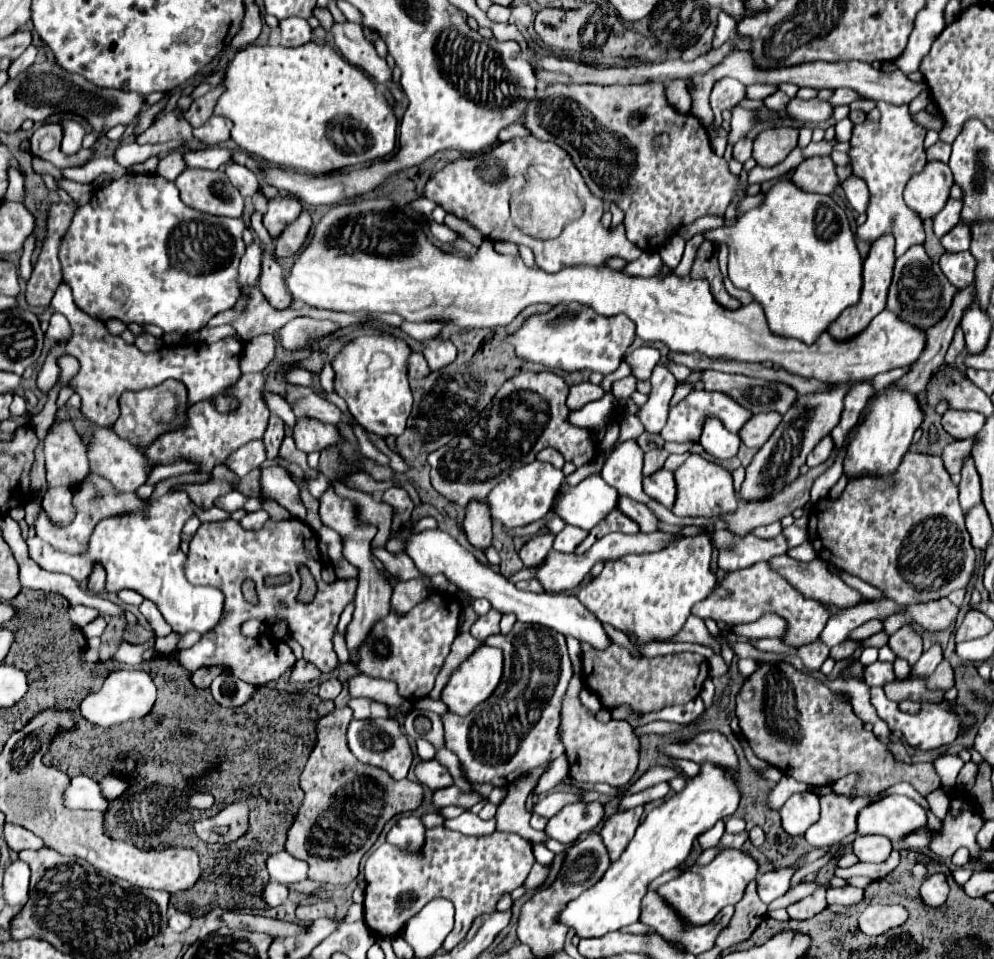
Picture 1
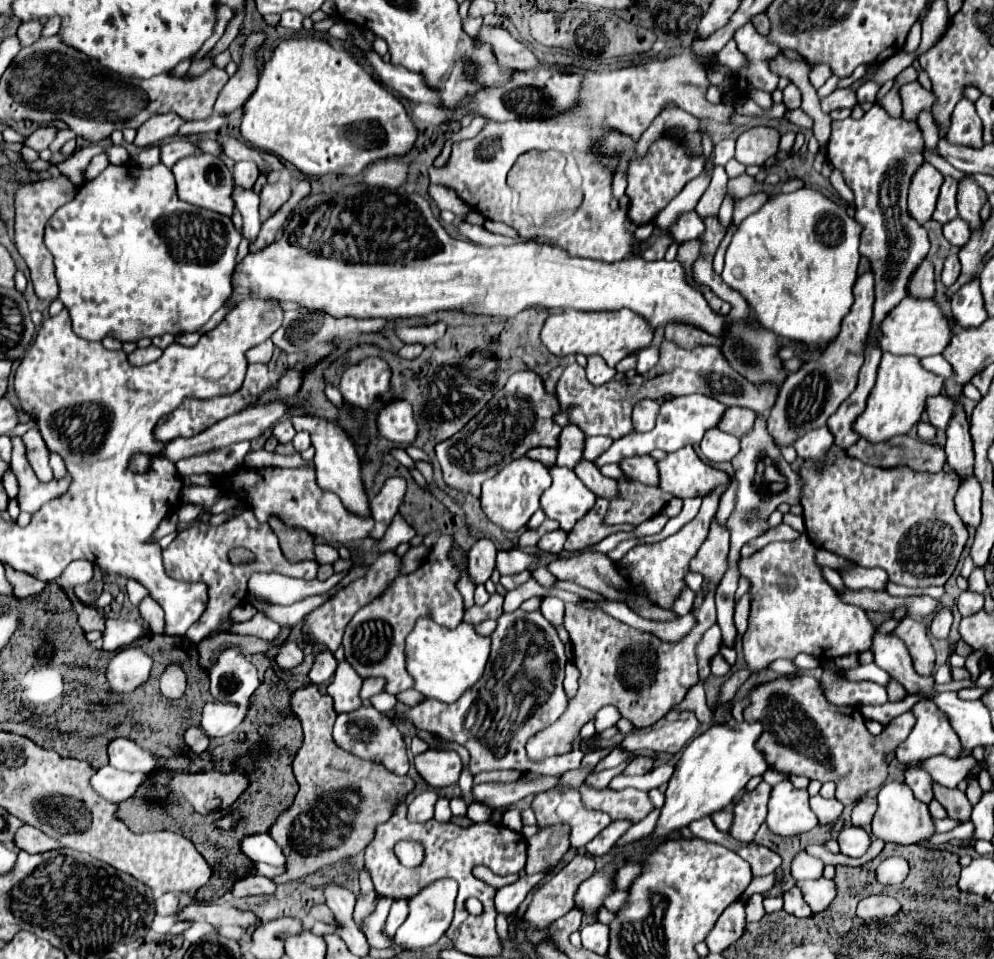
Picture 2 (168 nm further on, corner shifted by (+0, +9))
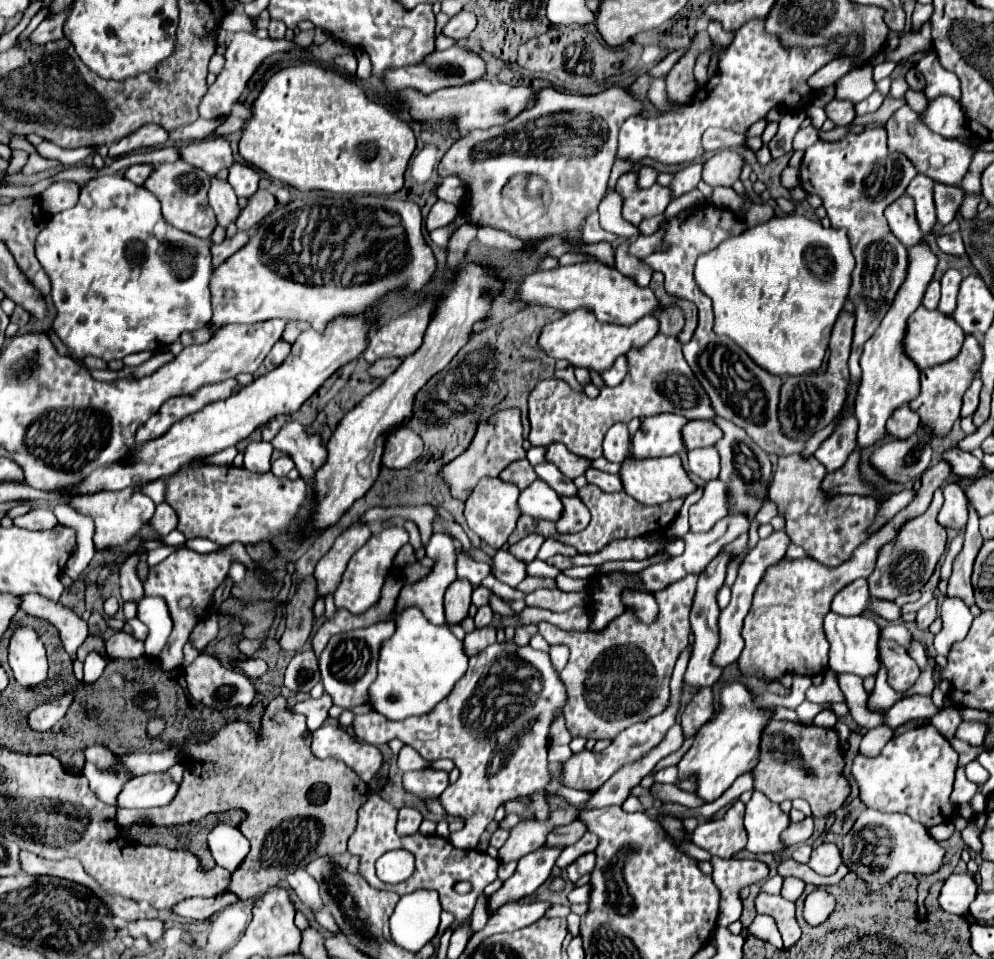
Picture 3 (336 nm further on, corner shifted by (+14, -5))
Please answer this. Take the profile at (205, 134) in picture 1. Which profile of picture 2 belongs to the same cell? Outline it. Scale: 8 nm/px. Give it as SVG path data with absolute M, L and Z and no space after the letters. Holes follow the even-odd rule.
M254 33L248 37L244 47L244 61L238 67L238 71L230 77L230 81L224 85L224 89L220 91L214 105L214 113L228 117L236 109L240 109L244 101L250 97L250 93L256 89L258 71L254 63L254 51L258 45L262 45L262 41L264 41L262 33Z

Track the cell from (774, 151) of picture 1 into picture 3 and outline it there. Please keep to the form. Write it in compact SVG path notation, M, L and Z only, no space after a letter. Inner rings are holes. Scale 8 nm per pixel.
M734 149L718 151L704 163L702 181L708 183L710 187L732 187L732 183L738 181L742 165L744 157L738 151Z

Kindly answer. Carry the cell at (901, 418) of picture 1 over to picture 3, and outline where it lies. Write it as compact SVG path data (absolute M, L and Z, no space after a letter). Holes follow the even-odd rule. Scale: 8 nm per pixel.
M922 239L918 245L908 249L908 277L904 279L900 291L896 293L896 299L892 301L892 307L888 309L884 321L874 331L874 335L864 345L864 353L860 357L862 367L862 383L856 397L856 419L860 421L858 429L858 445L866 447L876 443L886 435L886 419L892 415L894 409L898 409L904 403L910 403L920 393L920 369L908 355L904 355L904 331L908 317L920 307L924 291L928 283L934 277L938 265L936 253L928 247L928 243Z

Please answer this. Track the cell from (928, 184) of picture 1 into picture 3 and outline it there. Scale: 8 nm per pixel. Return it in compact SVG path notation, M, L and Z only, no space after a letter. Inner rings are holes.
M902 195L894 203L890 203L886 207L884 215L888 219L890 231L906 249L914 247L922 239L922 231L918 227L916 215L914 215L914 203L908 195Z

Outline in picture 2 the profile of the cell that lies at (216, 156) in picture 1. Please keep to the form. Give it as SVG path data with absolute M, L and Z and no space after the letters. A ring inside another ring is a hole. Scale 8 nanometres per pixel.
M174 139L166 145L160 147L162 149L162 163L166 167L172 167L176 161L180 161L182 157L188 157L188 155L196 155L200 153L198 145L192 141L192 139Z

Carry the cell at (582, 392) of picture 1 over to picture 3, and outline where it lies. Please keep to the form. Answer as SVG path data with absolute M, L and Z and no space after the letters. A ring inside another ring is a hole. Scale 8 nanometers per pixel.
M656 335L648 345L628 351L628 375L616 387L602 387L596 399L568 387L562 379L540 381L528 397L528 419L532 447L546 447L552 441L562 441L574 455L586 459L602 457L602 439L614 423L628 423L658 413L676 413L686 419L712 419L708 395L692 375L684 361L682 343L672 335Z

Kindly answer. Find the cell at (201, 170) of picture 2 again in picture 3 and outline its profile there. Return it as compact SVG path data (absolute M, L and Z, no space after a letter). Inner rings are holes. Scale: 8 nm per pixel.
M174 161L174 163L162 163L156 165L152 175L144 181L144 189L156 195L156 199L162 203L162 215L164 219L174 225L180 231L186 231L194 237L210 237L214 227L216 227L216 215L208 203L208 187L210 187L210 177L200 171L198 167L192 167L184 161Z

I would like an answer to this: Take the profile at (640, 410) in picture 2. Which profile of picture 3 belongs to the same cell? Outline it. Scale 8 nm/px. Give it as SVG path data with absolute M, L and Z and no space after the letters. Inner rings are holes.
M616 423L604 437L602 443L604 459L610 463L620 463L620 459L626 459L628 455L628 427L624 423Z

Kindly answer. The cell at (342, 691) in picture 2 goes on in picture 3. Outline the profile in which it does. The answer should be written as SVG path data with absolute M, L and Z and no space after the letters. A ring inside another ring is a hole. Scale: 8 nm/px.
M322 695L320 699L304 699L292 707L294 713L300 713L306 717L308 731L316 731L324 725L328 717L328 709L332 707L332 699L328 695Z

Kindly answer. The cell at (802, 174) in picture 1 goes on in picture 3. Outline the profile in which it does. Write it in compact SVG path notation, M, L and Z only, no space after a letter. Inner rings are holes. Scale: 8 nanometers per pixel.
M752 205L750 211L746 213L746 225L748 225L748 227L760 225L760 223L768 221L772 215L774 215L772 207L768 207L768 205Z

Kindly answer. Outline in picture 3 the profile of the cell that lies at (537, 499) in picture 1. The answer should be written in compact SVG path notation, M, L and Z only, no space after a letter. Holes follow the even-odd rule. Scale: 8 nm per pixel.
M484 477L476 489L472 491L472 495L468 497L466 501L466 521L468 521L468 527L482 539L486 541L490 547L494 549L500 549L510 533L514 531L516 527L516 521L520 517L520 509L518 509L518 495L520 495L520 489L512 483L504 483L500 481L498 477Z

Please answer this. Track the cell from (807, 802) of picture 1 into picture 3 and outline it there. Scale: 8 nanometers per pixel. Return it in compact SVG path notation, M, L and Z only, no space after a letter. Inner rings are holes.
M754 791L752 799L746 803L744 827L748 833L746 849L750 853L776 853L784 845L780 833L790 825L790 817L772 803L764 793Z

